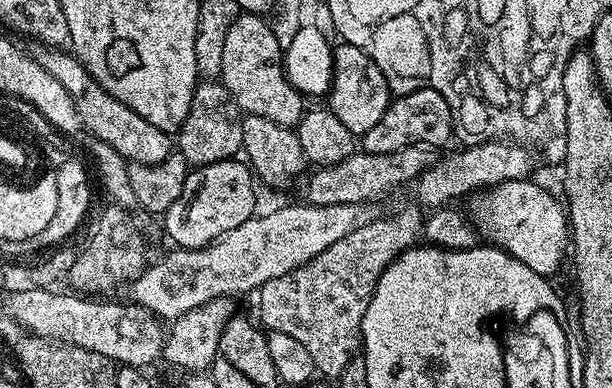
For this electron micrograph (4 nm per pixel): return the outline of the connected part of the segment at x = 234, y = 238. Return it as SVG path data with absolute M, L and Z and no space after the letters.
M298 202L267 214L255 214L206 247L175 248L159 262L148 265L130 283L130 299L160 319L174 320L221 296L258 291L272 278L282 277L314 260L352 230L376 219L374 208L371 204L315 206Z

